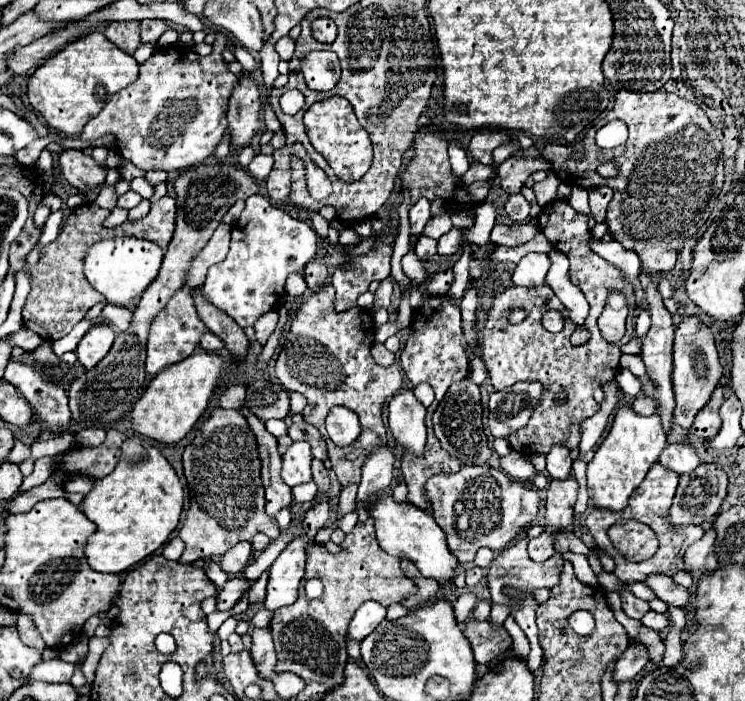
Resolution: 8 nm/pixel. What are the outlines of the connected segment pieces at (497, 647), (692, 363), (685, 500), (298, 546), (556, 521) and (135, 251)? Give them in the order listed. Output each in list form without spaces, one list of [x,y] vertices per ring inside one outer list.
[[[470,618],[464,626],[464,636],[470,640],[478,664],[490,664],[498,660],[512,644],[510,634],[506,634],[504,628],[494,628],[490,620],[480,622]]]
[[[686,316],[676,328],[674,338],[674,394],[676,394],[676,410],[674,422],[688,430],[694,422],[694,416],[706,406],[718,380],[722,378],[722,366],[718,360],[718,352],[714,346],[714,336],[706,324],[700,322],[698,316]]]
[[[700,464],[694,472],[694,478],[690,474],[680,476],[680,484],[674,496],[674,504],[670,508],[670,522],[674,526],[684,526],[684,524],[702,524],[708,520],[714,520],[714,516],[720,510],[722,500],[726,498],[726,486],[728,486],[728,476],[718,464]]]
[[[306,536],[296,538],[294,542],[288,544],[288,548],[270,566],[268,594],[264,600],[264,606],[268,610],[274,612],[276,608],[296,602],[300,580],[304,576],[304,562],[306,562],[304,546],[308,542],[310,540]]]
[[[574,476],[566,480],[550,480],[548,498],[546,498],[546,530],[548,534],[572,532],[574,522],[574,502],[576,502],[578,484]]]
[[[128,236],[108,238],[108,240],[100,240],[92,244],[86,250],[84,274],[88,282],[94,286],[94,290],[104,294],[108,302],[116,306],[128,306],[136,298],[140,298],[140,294],[156,278],[162,258],[164,258],[164,250],[156,246],[154,242],[140,240],[140,238],[128,238]]]

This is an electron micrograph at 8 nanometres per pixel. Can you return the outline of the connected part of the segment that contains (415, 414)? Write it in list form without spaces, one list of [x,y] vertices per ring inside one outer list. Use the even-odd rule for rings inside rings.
[[[412,390],[396,394],[388,402],[388,426],[402,448],[422,454],[426,444],[426,408],[418,402]]]

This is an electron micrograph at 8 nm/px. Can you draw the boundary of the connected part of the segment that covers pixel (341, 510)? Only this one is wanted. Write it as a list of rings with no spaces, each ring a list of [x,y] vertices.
[[[352,484],[352,486],[346,486],[340,494],[340,504],[338,504],[338,518],[352,512],[356,506],[354,506],[354,500],[356,500],[356,490],[358,490],[358,484]]]

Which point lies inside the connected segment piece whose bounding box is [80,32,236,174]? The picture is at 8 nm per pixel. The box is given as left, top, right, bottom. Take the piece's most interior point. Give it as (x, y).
(174, 115)

